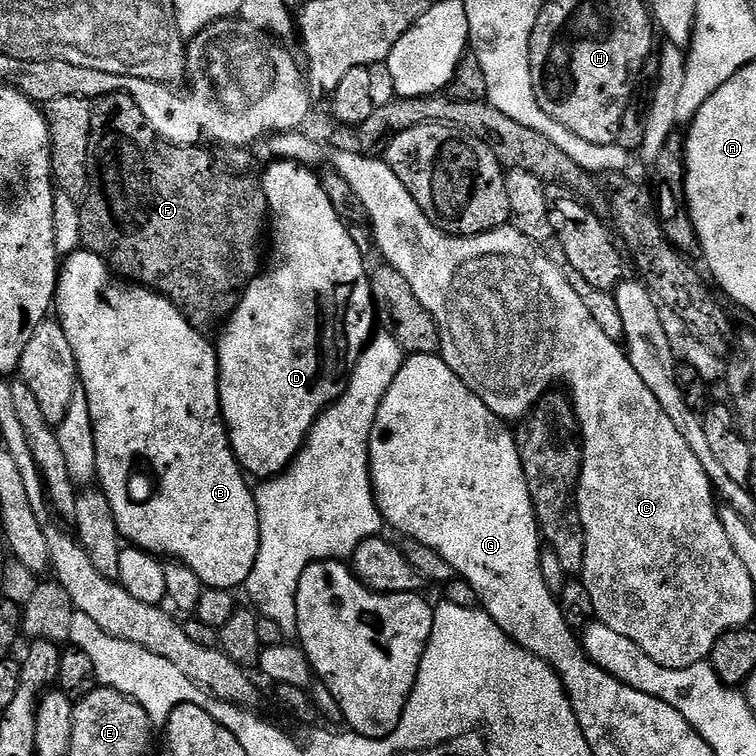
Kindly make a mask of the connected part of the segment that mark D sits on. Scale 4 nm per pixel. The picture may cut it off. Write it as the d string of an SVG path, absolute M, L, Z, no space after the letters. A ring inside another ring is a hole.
M279 158L271 161L273 164L264 172L262 187L268 199L268 210L270 213L270 244L272 240L272 257L267 257L266 267L259 276L253 277L244 289L244 297L240 299L240 305L233 310L219 333L220 341L215 341L216 361L220 364L220 413L224 415L224 427L228 430L228 441L236 455L236 461L249 477L263 482L271 480L272 477L280 475L292 459L300 453L300 447L308 437L308 431L314 426L324 409L329 408L341 394L346 390L348 379L356 369L356 363L364 350L364 345L372 339L374 327L378 320L378 309L372 298L372 281L369 269L364 269L364 256L356 245L354 237L348 233L349 225L330 206L330 198L326 198L326 190L322 190L320 176L311 167L298 164L294 160L281 160Z

